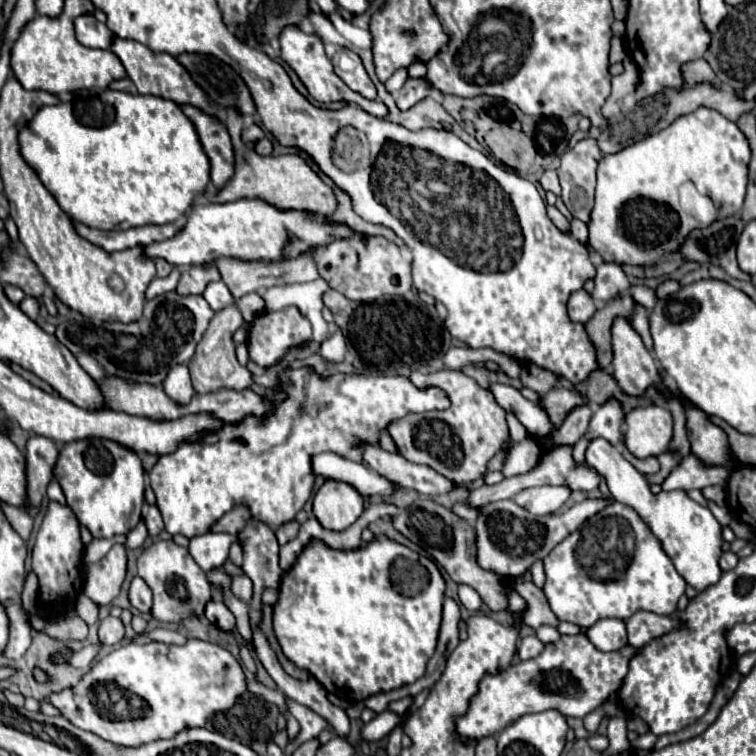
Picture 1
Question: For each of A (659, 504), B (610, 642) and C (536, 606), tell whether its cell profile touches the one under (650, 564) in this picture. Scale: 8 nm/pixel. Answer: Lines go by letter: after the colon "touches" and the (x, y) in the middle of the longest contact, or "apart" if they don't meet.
A: touches (656, 538)
B: touches (603, 618)
C: touches (550, 607)

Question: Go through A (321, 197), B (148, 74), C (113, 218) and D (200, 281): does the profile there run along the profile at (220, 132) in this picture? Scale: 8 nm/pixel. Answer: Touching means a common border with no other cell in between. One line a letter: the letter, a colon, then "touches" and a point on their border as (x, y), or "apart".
A: touches (233, 162)
B: touches (198, 108)
C: touches (198, 140)
D: apart

